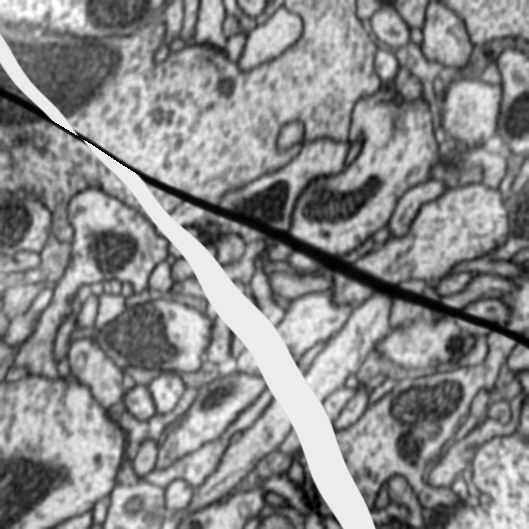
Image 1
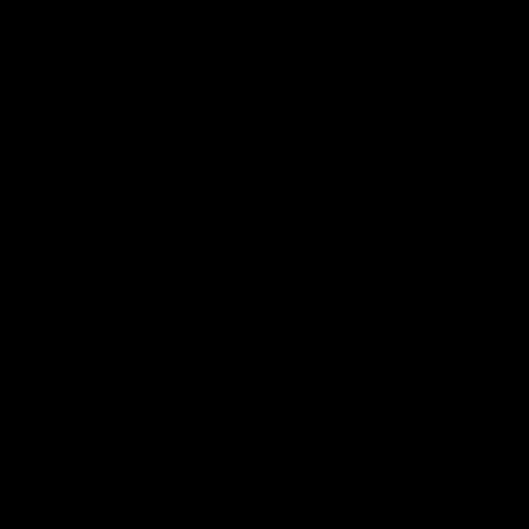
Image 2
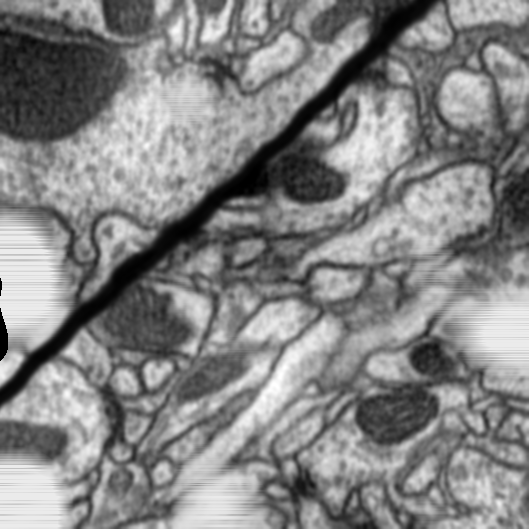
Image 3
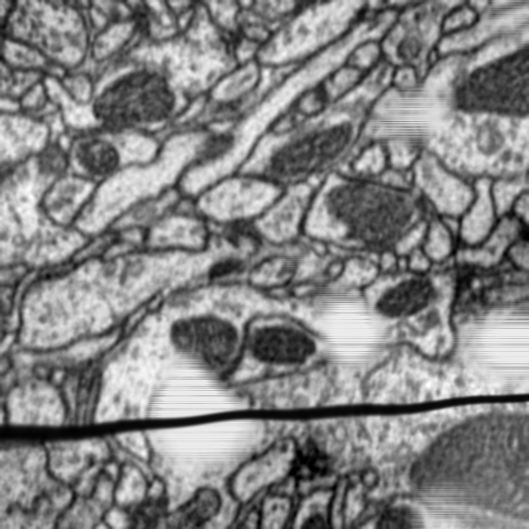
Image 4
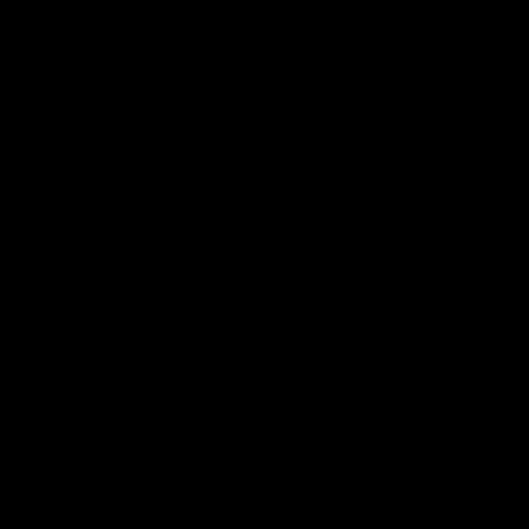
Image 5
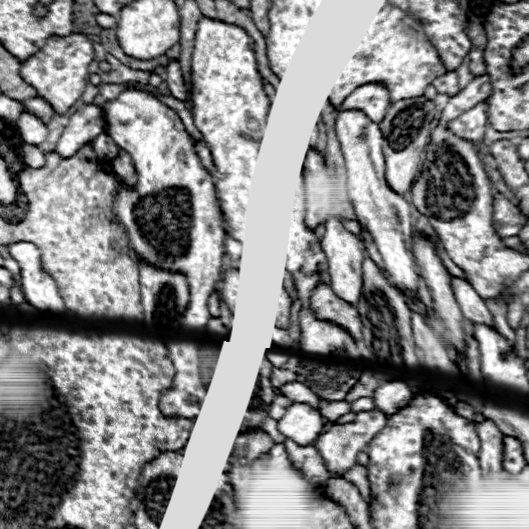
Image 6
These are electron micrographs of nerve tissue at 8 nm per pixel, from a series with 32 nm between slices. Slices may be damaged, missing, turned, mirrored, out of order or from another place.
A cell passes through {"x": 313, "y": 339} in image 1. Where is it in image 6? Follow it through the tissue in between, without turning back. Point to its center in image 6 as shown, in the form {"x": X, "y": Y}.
{"x": 342, "y": 251}

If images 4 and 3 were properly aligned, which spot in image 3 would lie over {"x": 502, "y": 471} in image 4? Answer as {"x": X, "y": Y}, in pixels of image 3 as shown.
{"x": 30, "y": 79}

